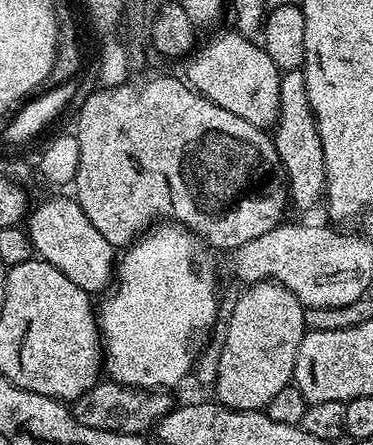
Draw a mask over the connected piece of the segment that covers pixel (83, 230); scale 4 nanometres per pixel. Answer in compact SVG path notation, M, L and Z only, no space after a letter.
M51 196L48 200L41 201L36 208L34 205L30 209L25 227L31 238L32 249L37 253L38 259L61 270L61 274L65 274L65 278L69 278L69 282L73 282L81 290L88 294L99 291L102 293L112 283L113 273L117 268L116 249L105 242L105 238L101 238L97 231L97 226L93 226L93 222L85 218L79 201L67 196Z

